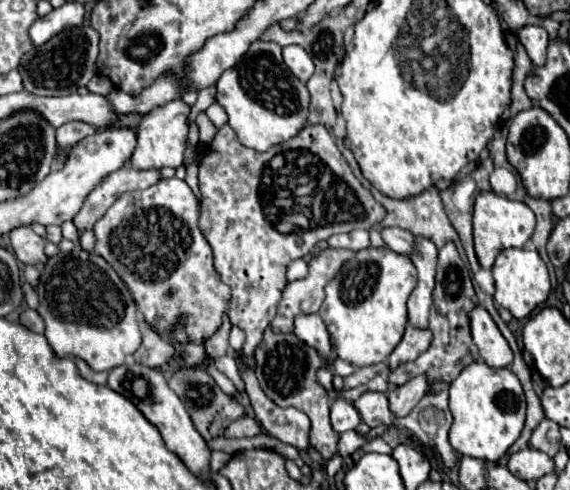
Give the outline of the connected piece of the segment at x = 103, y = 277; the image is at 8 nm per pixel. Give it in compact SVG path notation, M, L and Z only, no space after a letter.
M76 246L72 252L58 252L48 258L38 286L38 314L46 324L46 340L58 358L80 358L92 370L112 370L120 366L128 354L134 354L142 342L142 334L136 322L136 304L132 294L128 292L122 278L114 272L114 268L98 254L84 252Z

